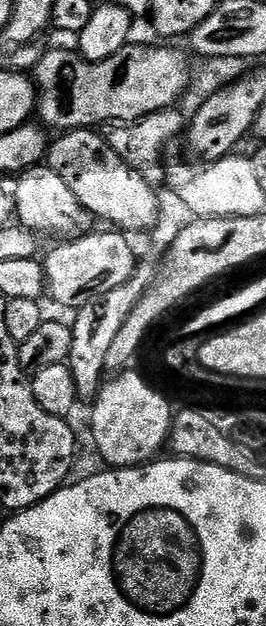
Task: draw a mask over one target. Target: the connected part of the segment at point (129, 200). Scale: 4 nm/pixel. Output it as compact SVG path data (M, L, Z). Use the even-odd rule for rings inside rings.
M95 129L70 130L59 135L60 138L48 147L46 165L66 183L66 188L78 196L93 219L109 222L109 227L121 231L151 231L159 216L159 193L152 191L153 183L139 170L133 170L110 148L107 137L100 138ZM121 226L121 227L120 227Z

